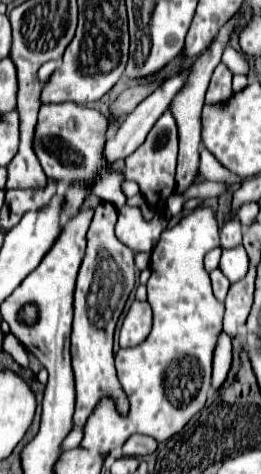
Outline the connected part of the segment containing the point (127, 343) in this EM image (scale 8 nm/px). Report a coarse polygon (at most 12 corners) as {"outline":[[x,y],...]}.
{"outline":[[132,302],[120,326],[120,348],[150,334],[148,302]]}

